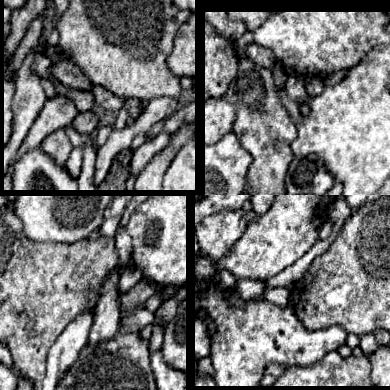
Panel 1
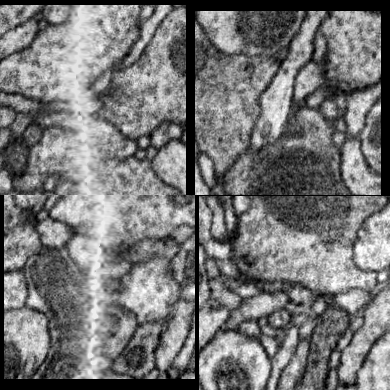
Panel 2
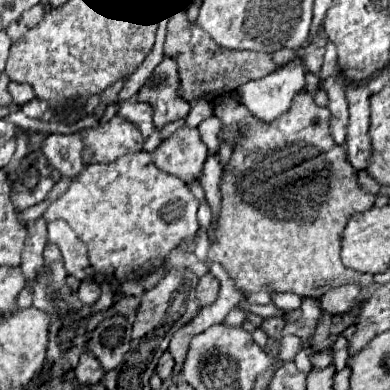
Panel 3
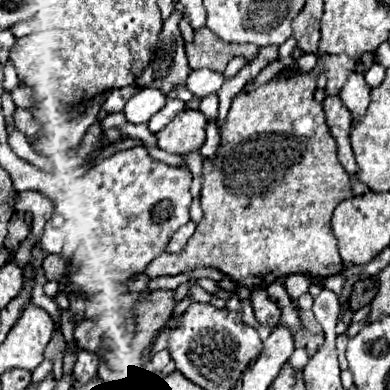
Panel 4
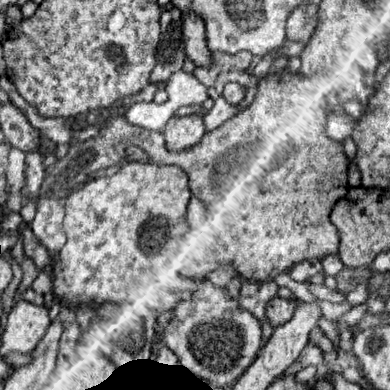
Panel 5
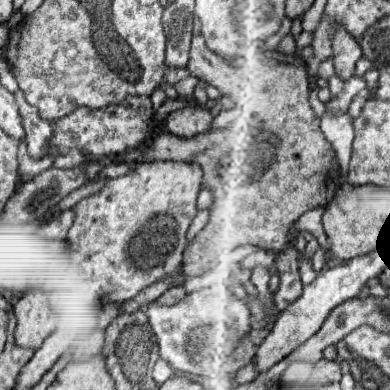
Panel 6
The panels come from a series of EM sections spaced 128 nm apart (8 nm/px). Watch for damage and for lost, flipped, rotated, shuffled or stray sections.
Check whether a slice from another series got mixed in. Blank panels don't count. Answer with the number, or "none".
none

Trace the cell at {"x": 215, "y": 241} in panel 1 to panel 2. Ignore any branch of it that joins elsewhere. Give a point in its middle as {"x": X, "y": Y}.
{"x": 20, "y": 37}

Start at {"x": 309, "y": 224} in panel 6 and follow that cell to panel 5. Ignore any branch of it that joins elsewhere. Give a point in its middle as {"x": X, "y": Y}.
{"x": 334, "y": 263}

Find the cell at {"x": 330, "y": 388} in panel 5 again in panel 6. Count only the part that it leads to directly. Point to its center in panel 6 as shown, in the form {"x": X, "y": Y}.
{"x": 327, "y": 372}

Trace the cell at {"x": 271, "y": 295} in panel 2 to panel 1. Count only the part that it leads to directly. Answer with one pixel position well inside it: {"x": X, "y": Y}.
{"x": 58, "y": 113}

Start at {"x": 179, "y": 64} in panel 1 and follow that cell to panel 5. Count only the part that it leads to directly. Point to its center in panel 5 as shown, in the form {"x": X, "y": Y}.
{"x": 370, "y": 221}

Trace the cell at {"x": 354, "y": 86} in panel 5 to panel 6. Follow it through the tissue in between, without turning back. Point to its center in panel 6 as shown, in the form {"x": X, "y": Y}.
{"x": 346, "y": 50}

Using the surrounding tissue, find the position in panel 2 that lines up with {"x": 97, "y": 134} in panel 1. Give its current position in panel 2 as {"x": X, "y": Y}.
{"x": 293, "y": 329}

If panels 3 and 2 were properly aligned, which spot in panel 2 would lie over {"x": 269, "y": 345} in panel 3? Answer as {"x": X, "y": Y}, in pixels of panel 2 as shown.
{"x": 273, "y": 340}

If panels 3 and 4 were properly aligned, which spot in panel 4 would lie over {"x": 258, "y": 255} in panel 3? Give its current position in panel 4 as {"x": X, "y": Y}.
{"x": 256, "y": 248}

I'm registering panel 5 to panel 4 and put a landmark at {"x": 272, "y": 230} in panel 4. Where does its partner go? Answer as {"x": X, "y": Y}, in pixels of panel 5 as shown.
{"x": 279, "y": 231}

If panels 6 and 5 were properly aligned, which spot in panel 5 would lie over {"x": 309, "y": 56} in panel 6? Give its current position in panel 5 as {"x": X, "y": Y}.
{"x": 305, "y": 70}

